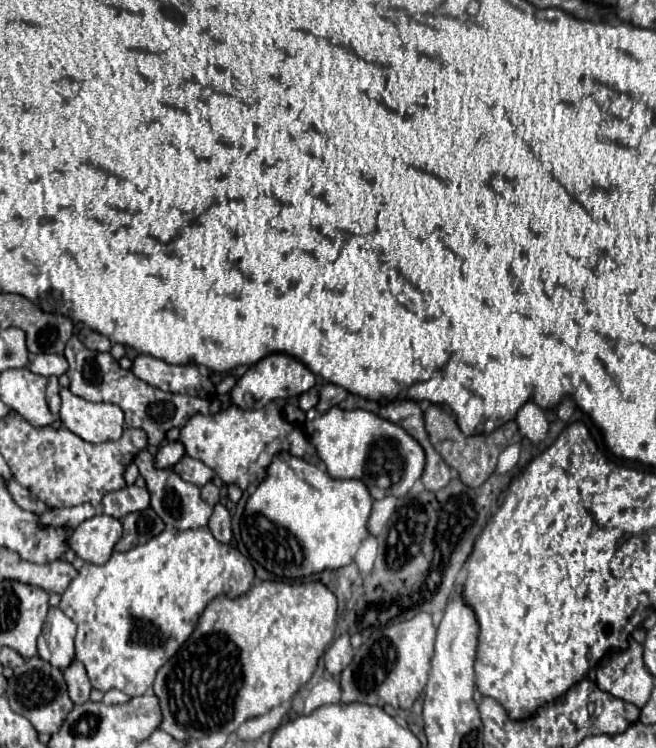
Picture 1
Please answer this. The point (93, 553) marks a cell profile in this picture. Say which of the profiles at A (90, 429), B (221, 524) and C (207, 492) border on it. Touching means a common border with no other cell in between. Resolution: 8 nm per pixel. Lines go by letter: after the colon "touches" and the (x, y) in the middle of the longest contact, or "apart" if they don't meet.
A: apart
B: apart
C: apart

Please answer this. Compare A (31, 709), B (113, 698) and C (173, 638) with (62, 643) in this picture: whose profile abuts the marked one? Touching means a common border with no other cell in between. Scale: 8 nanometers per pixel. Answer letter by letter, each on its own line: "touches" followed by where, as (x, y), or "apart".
A: touches (50, 663)
B: apart
C: touches (75, 628)

